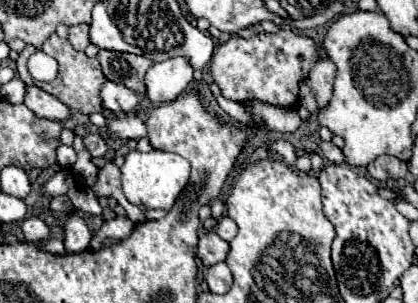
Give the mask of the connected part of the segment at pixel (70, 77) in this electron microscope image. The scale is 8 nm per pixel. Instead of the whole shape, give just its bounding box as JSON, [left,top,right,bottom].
[17,34,105,114]

